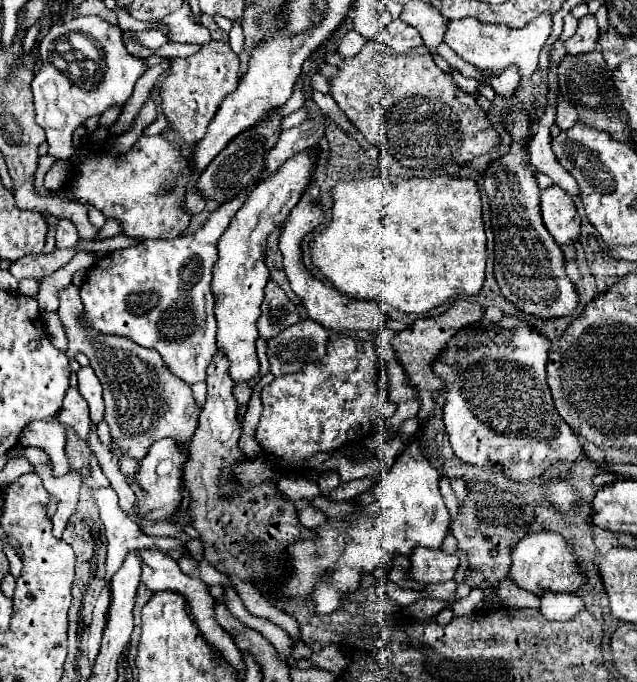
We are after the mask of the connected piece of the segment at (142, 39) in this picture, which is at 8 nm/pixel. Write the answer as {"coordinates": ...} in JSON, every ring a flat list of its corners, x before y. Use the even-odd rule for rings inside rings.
{"coordinates":[[144,30,144,32,132,32,132,40,144,48,156,50,168,42,168,36,162,34,160,30]]}

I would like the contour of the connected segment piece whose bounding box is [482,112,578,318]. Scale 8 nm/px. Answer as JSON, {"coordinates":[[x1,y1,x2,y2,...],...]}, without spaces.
{"coordinates":[[510,112,504,116,504,120,516,122,510,128,514,146,506,156,492,162,482,178,484,192,490,200,492,232,496,240,494,276,502,294,522,312,534,314,538,318,568,316,576,308,578,296,570,278,566,276,564,254,540,218,540,188,536,184,534,172,524,162,524,140,530,134,530,120,522,112]]}

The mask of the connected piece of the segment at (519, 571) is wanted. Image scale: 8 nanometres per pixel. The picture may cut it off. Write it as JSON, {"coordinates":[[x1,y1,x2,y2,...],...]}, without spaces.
{"coordinates":[[532,532,526,534,520,542,516,542,516,548,512,548,512,566,504,580,514,582,516,586,530,590,530,592,540,592,544,588,554,590,554,592,574,592,582,582,582,574,578,568,578,560,574,558,572,550,564,542,564,538,556,532]]}

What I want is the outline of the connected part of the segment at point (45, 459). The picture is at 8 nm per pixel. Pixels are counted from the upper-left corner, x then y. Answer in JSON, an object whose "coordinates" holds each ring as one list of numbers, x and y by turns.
{"coordinates":[[18,444,6,456,10,460,24,458,24,460,28,460,28,464,32,464,32,468,38,468,38,466,44,466,44,464,50,464,52,462,50,456,42,448,38,448,38,446,24,446,24,448,20,448,20,444]]}

